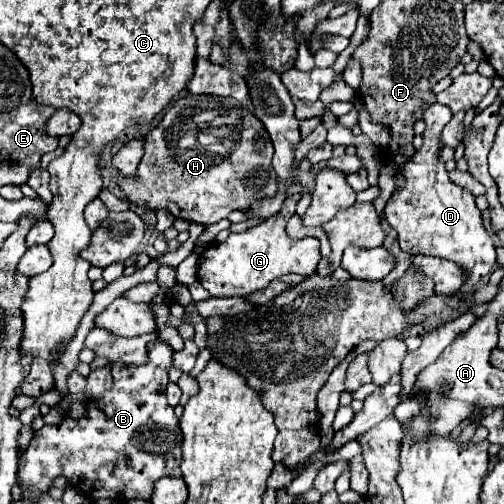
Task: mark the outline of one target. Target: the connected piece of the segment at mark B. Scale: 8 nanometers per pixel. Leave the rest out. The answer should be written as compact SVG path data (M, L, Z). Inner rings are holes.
M156 338L148 346L148 360L140 366L136 364L112 364L114 384L108 392L98 398L86 400L86 416L74 420L64 416L60 424L42 426L34 432L26 454L20 456L18 464L18 484L24 490L24 498L30 500L40 492L48 492L54 478L64 476L70 486L78 488L88 500L150 500L154 482L162 476L180 476L182 462L182 432L178 430L178 418L174 408L166 402L166 384L168 384L168 368L172 364L172 348L168 342Z

